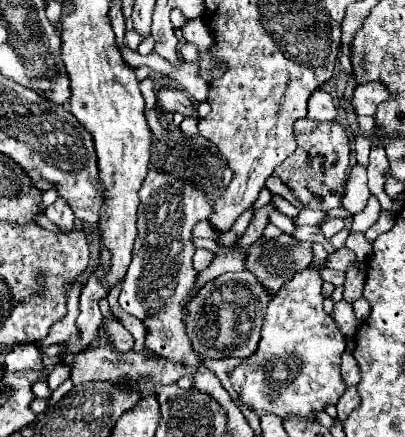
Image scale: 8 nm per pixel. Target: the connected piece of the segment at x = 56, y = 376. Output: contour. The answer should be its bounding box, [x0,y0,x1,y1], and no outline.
[48,365,70,391]

